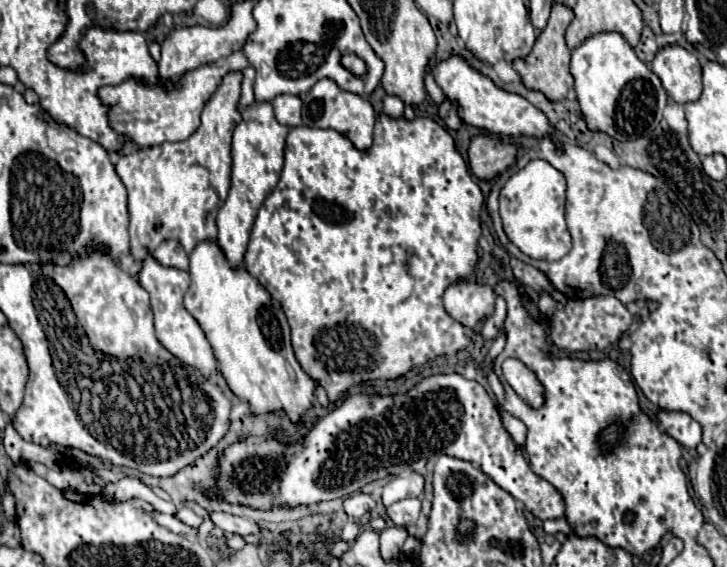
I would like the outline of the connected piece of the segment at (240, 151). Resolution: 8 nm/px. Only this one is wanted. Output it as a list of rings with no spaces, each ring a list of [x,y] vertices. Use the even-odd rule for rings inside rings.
[[[268,102],[250,104],[242,112],[242,120],[234,128],[232,140],[232,170],[230,170],[230,192],[226,202],[220,206],[216,214],[218,240],[216,244],[222,248],[228,264],[232,268],[244,266],[244,250],[250,240],[250,230],[256,220],[258,208],[266,200],[266,196],[274,190],[280,180],[280,172],[284,166],[284,140],[290,128],[278,124],[274,118],[272,106]]]

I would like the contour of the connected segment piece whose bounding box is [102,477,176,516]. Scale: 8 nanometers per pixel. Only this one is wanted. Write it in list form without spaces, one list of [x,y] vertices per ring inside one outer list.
[[[125,477],[115,484],[106,485],[106,488],[102,490],[102,496],[108,500],[113,499],[115,502],[138,498],[138,500],[144,500],[144,502],[152,504],[159,512],[172,516],[176,514],[176,508],[174,506],[168,501],[162,500],[148,486],[136,478]]]

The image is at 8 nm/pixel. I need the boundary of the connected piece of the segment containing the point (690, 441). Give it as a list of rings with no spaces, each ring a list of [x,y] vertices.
[[[660,410],[656,422],[660,424],[660,428],[666,434],[670,434],[684,448],[696,448],[702,442],[700,424],[684,412],[664,412],[664,410]]]

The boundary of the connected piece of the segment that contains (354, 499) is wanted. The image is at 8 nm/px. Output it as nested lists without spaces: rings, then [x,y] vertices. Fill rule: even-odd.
[[[356,492],[356,494],[348,496],[348,498],[344,498],[344,510],[354,520],[358,520],[364,514],[368,514],[374,506],[376,506],[374,498],[370,494],[364,494],[364,492]]]

